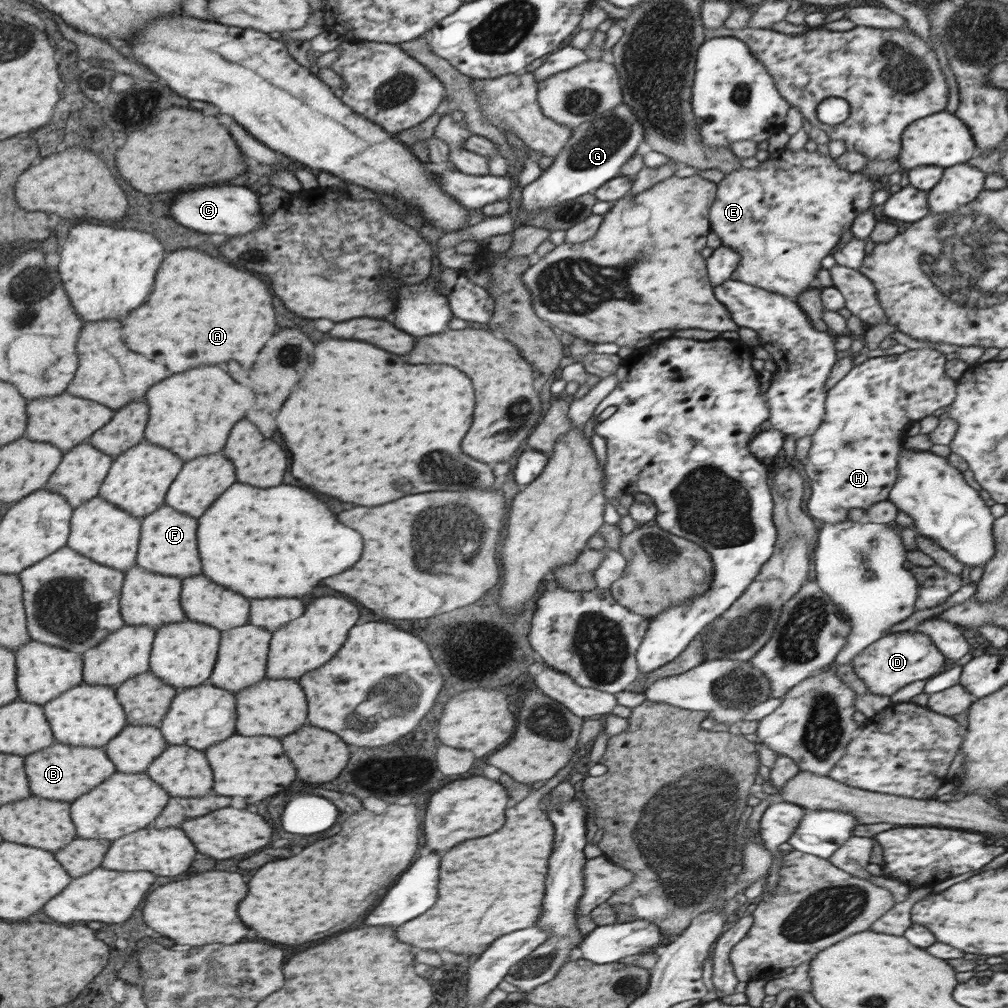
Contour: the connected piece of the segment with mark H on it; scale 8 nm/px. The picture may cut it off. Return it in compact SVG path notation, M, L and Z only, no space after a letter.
M920 348L908 350L898 355L883 355L878 357L869 358L859 365L853 365L851 371L840 379L840 382L836 386L827 390L827 396L825 401L824 419L820 423L820 427L816 429L816 433L811 436L812 446L808 452L808 456L805 460L805 470L808 480L810 480L810 498L808 498L808 514L812 514L812 517L822 521L824 524L847 524L850 522L849 510L851 508L862 508L866 510L869 506L877 502L882 502L888 498L889 492L894 486L897 479L898 458L902 450L903 441L905 439L904 432L907 426L912 421L920 421L924 417L932 415L936 410L946 408L952 405L956 397L956 380L948 377L944 371L944 364L946 364L947 356L932 348Z

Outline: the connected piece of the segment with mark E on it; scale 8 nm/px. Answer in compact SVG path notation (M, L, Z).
M786 148L770 154L766 160L763 160L756 168L743 168L733 170L730 174L726 174L723 180L717 184L716 200L712 203L709 219L711 222L711 232L718 234L721 240L721 244L729 246L735 251L738 251L741 259L739 267L732 273L731 279L735 281L745 282L746 284L757 286L758 288L767 290L768 292L783 294L788 298L794 300L804 289L810 287L816 287L819 291L823 290L816 275L822 268L820 261L825 256L830 255L830 250L835 245L839 244L842 233L847 229L850 229L857 216L868 209L873 209L873 202L871 196L873 192L879 187L878 180L870 178L859 172L852 173L845 169L840 169L836 165L835 159L828 156L821 155L817 150L813 153L802 150L787 150Z

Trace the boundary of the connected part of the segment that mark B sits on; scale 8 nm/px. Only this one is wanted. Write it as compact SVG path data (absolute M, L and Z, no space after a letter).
M54 742L49 748L29 754L25 757L25 761L34 796L70 803L103 784L116 771L115 763L111 761L105 748L100 746L98 748L95 746L68 746L61 742Z

